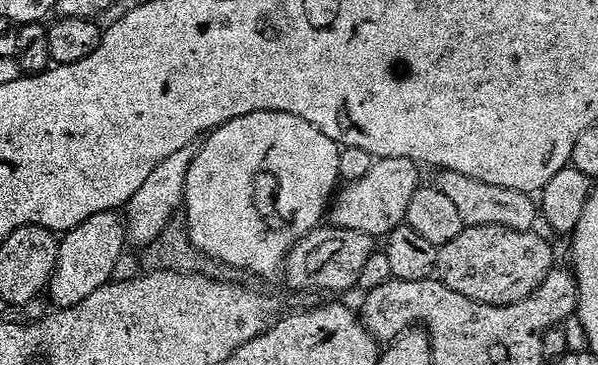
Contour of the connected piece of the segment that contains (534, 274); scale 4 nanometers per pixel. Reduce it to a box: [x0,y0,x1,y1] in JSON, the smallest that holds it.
[437,225,555,307]

